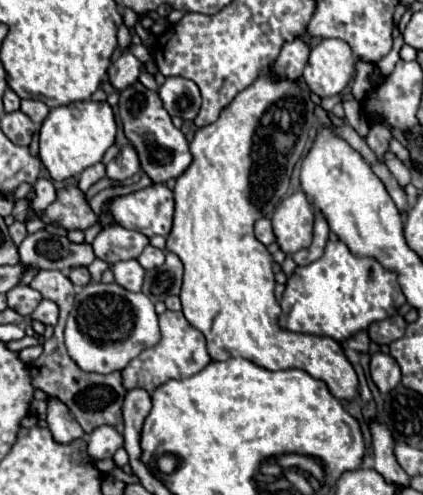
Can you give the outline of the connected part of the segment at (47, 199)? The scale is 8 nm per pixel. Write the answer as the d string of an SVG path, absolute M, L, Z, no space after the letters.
M37 179L33 189L35 189L35 199L29 203L29 209L31 209L37 217L41 217L43 211L55 201L55 187L53 187L53 183L47 181L47 179Z

